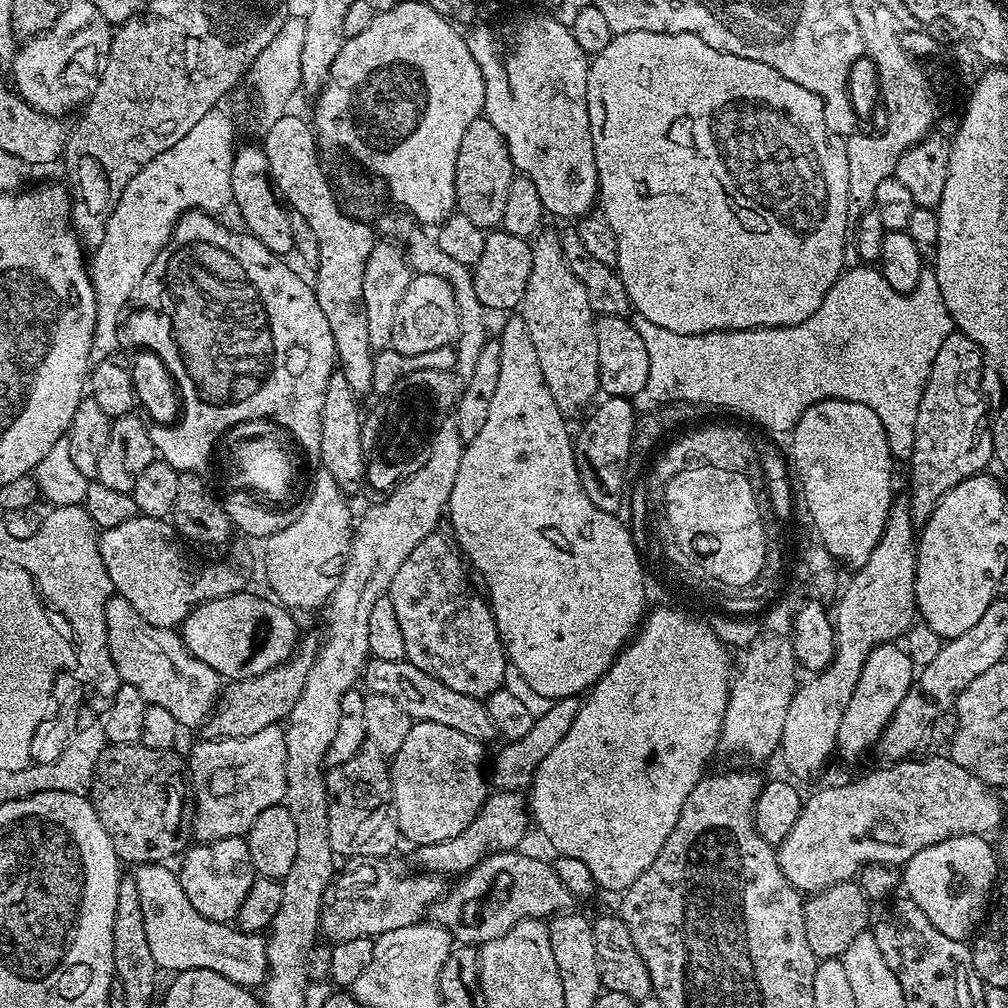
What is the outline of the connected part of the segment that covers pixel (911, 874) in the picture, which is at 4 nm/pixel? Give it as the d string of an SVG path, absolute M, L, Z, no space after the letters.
M951 836L914 854L902 868L902 888L946 938L967 941L983 921L998 884L998 852L983 836Z

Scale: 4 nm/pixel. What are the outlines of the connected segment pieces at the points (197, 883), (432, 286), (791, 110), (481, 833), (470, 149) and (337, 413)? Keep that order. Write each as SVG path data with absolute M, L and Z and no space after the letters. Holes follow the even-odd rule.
M239 836L196 842L183 853L179 861L178 875L190 906L206 918L223 924L235 921L238 910L250 894L252 884L258 875L254 862L250 858L247 839ZM184 860L184 861L183 861Z
M434 274L413 275L402 303L398 305L398 318L394 318L391 347L402 354L426 354L452 344L460 333L458 310L454 302L454 289Z
M627 32L621 36L613 35L606 50L595 53L588 65L586 78L586 102L590 114L590 134L594 138L594 158L596 159L596 173L598 174L598 204L605 218L610 222L610 230L618 234L618 262L616 271L626 286L626 294L630 298L633 309L642 318L654 322L654 326L662 326L662 330L674 330L674 334L706 334L707 332L721 332L722 330L750 330L751 328L785 328L794 326L798 322L806 322L818 306L826 298L830 286L845 271L844 248L850 242L850 221L848 219L848 183L850 174L846 167L845 137L834 134L826 126L822 98L818 94L810 94L803 86L790 82L790 78L782 78L778 70L766 66L766 62L754 62L754 58L738 58L738 54L719 52L714 46L706 46L702 38L694 34L674 34L673 32Z
M493 791L481 806L474 822L470 822L470 826L466 826L466 830L462 830L458 838L450 838L437 844L419 845L415 849L415 867L445 878L456 878L470 871L476 864L481 864L493 852L519 849L528 832L528 824L530 828L530 812L526 807L525 797L524 800L522 797L520 792Z
M483 116L470 122L462 134L462 143L458 145L458 162L454 166L455 211L465 215L474 226L483 230L495 229L502 222L513 175L510 150L494 124Z
M333 370L330 382L326 382L326 399L322 401L320 468L330 473L345 494L353 494L365 483L366 450L362 446L362 430L366 420L360 417L359 403L356 392L350 390L350 382L346 382L346 374Z

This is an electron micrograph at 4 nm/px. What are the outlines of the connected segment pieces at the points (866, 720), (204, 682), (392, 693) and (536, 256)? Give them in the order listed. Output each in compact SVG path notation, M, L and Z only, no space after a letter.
M899 643L880 644L866 658L862 674L858 674L858 686L850 694L846 714L842 714L842 726L838 726L836 752L844 760L860 760L875 749L881 734L892 721L902 698L910 690L914 679L914 666Z
M114 594L106 602L106 630L108 631L110 658L118 670L121 684L135 686L138 694L142 694L142 698L148 704L170 710L170 714L174 714L174 718L185 729L199 729L212 715L216 701L222 695L222 678L213 668L206 666L206 662L190 655L183 639L173 629L151 625L130 606L130 602L126 598Z
M372 656L364 666L362 684L365 684L363 687L369 693L382 694L382 698L391 698L393 702L398 702L398 706L406 710L413 722L442 722L442 726L450 726L450 730L459 730L466 734L466 738L474 738L481 742L497 739L494 718L490 718L487 703L483 699L450 690L446 682L434 678L426 670L418 670L418 666L411 664L407 658L395 660Z
M541 230L536 233L531 246L530 278L518 314L526 322L526 330L530 330L538 363L542 366L542 378L546 378L546 386L550 386L550 395L554 402L558 402L558 410L572 418L575 412L583 413L600 392L596 316L590 298L586 298L586 286L582 286L582 282L574 278L570 266L566 266L560 232Z

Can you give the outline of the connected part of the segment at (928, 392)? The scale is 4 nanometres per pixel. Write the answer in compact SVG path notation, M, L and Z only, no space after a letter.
M958 330L952 331L942 342L930 366L922 402L918 402L918 418L914 421L914 450L910 461L912 489L906 493L913 524L922 526L930 514L934 514L934 506L938 506L944 495L958 486L958 482L981 475L987 469L984 467L993 463L990 426L997 408L1005 403L1004 392L1006 385L1000 381L995 366L988 363L984 351L970 337L962 335Z

